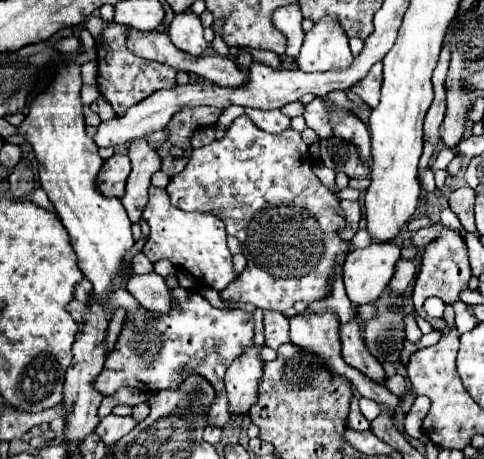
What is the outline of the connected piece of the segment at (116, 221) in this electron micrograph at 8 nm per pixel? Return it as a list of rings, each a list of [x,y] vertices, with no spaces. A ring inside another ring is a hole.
[[[96,47],[71,62],[65,62],[53,76],[53,82],[30,104],[29,114],[19,126],[19,132],[31,142],[37,162],[39,162],[39,180],[41,188],[47,192],[53,202],[63,226],[69,232],[71,246],[77,254],[77,264],[81,272],[93,282],[93,296],[105,304],[109,310],[125,308],[127,314],[135,312],[139,304],[125,290],[125,282],[131,276],[125,254],[135,244],[131,236],[131,222],[125,214],[125,208],[117,198],[105,198],[95,188],[97,172],[103,166],[101,156],[97,154],[95,142],[85,132],[83,120],[83,102],[81,102],[81,66],[96,57]],[[125,274],[123,286],[115,292],[109,292],[113,278]]]

